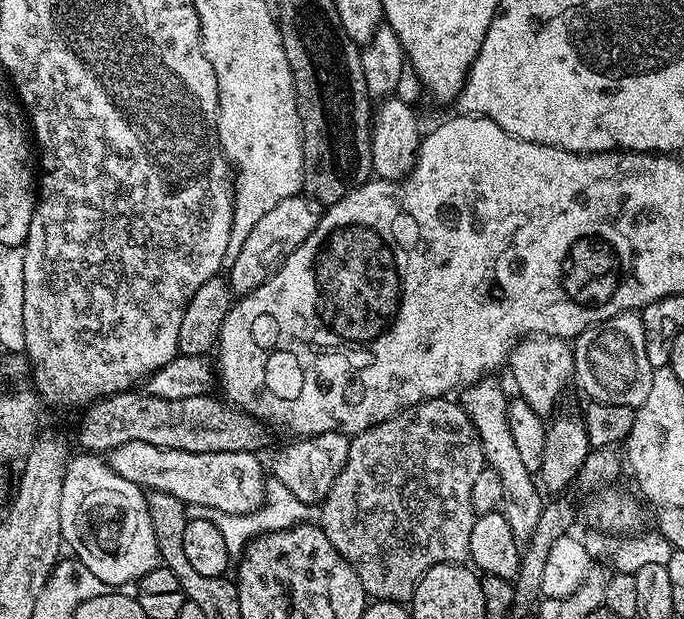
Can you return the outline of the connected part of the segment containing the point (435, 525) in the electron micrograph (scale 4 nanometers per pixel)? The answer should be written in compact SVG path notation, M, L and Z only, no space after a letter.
M442 396L433 400L424 400L420 404L402 409L398 414L370 426L365 432L360 432L349 439L346 466L342 466L334 486L330 486L330 494L326 494L323 504L319 505L319 527L323 528L326 538L330 538L330 546L334 546L334 550L338 550L338 554L342 554L342 558L346 558L346 562L350 562L350 566L354 566L369 597L376 600L411 601L414 590L426 574L426 570L439 564L459 564L469 559L470 530L474 530L474 522L478 515L472 509L470 490L474 488L474 482L478 478L478 474L482 474L484 467L486 467L484 451L478 434L474 430L474 422L470 422L463 403L456 401L455 404L452 398Z

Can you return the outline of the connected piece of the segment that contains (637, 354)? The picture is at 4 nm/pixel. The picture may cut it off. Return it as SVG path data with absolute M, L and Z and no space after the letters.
M639 311L614 314L614 318L587 328L582 335L575 337L572 357L575 387L580 387L588 395L589 401L610 402L614 406L640 409L649 397L653 369L650 366L650 358L646 358L646 330L642 326Z

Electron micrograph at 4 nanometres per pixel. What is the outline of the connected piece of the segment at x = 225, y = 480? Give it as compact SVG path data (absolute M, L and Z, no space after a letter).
M126 442L122 446L112 449L107 453L106 463L119 474L122 478L126 478L126 482L134 482L142 490L151 490L154 492L165 492L174 498L178 498L186 506L192 504L196 508L213 508L213 513L219 514L225 512L233 518L247 517L249 512L257 511L265 503L266 491L264 492L264 472L266 476L266 468L260 465L261 457L255 452L187 452L186 450L170 450L169 448L159 448L158 446L150 446L150 442Z

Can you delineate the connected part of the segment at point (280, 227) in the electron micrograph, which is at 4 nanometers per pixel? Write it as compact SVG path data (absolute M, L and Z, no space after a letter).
M301 194L282 198L274 210L266 210L266 214L250 230L246 242L242 242L242 250L238 250L238 258L227 265L226 279L237 297L245 296L248 292L254 291L259 284L266 282L310 238L312 231L318 226L322 215L321 205L313 202L307 195Z

